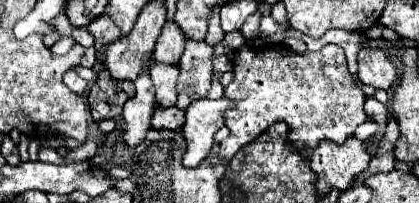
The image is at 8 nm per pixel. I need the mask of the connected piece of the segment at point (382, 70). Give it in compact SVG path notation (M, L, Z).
M364 47L358 55L358 77L364 85L390 91L398 85L398 69L382 49Z

